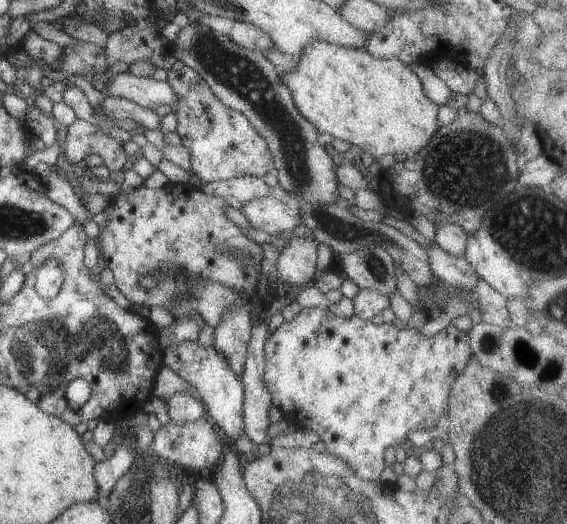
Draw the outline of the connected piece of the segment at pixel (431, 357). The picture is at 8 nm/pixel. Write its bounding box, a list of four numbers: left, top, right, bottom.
[263,308,471,481]

